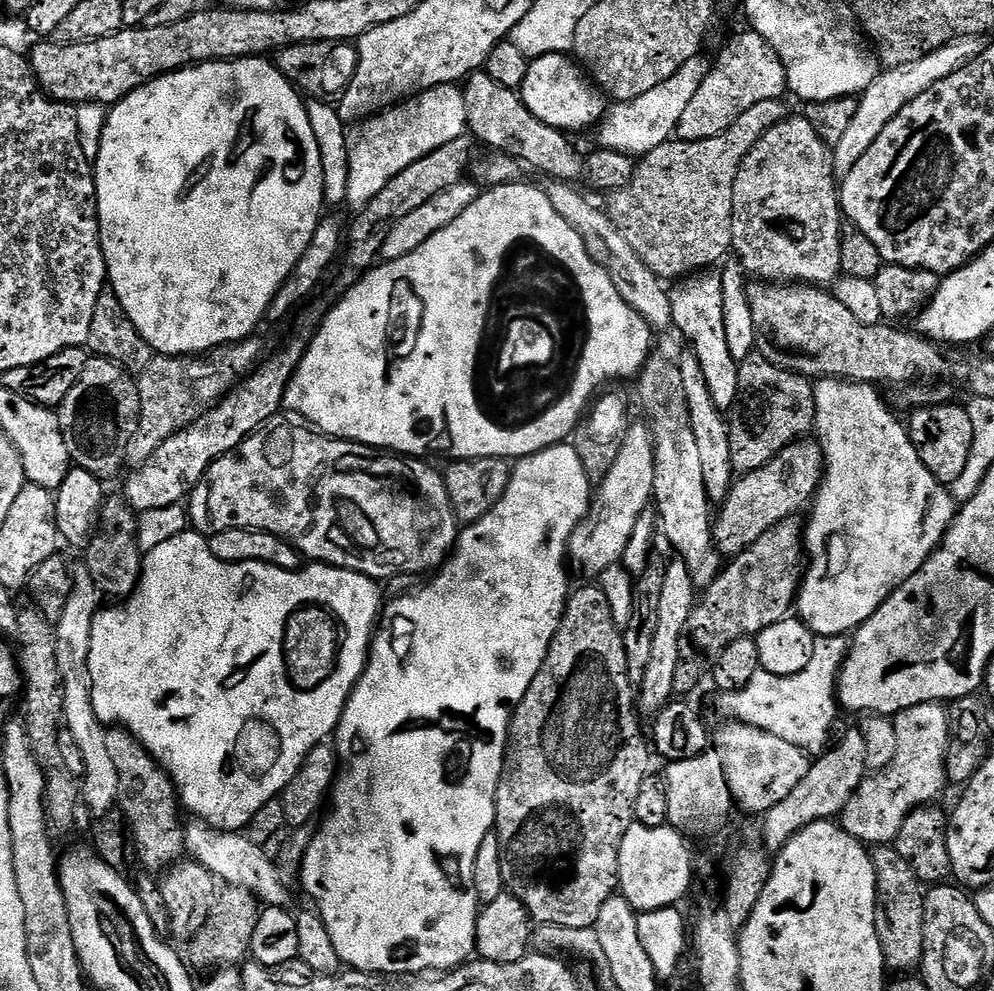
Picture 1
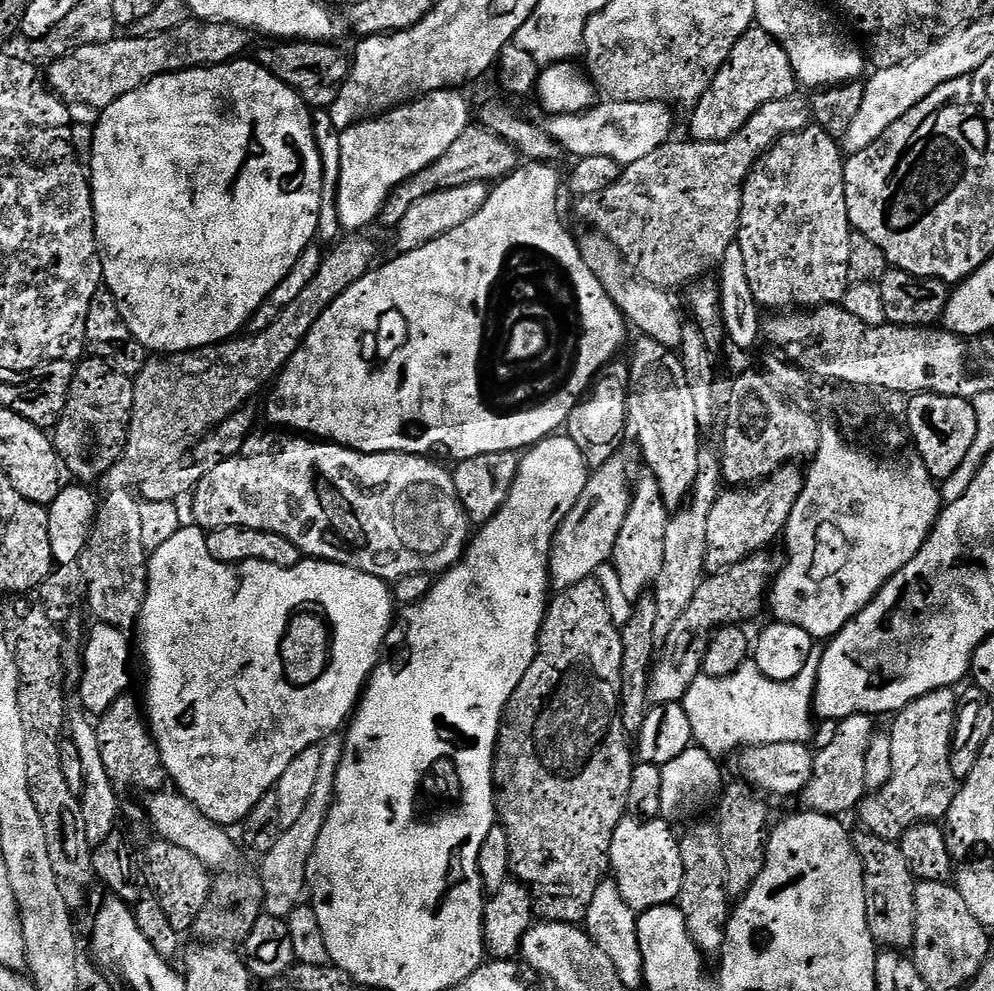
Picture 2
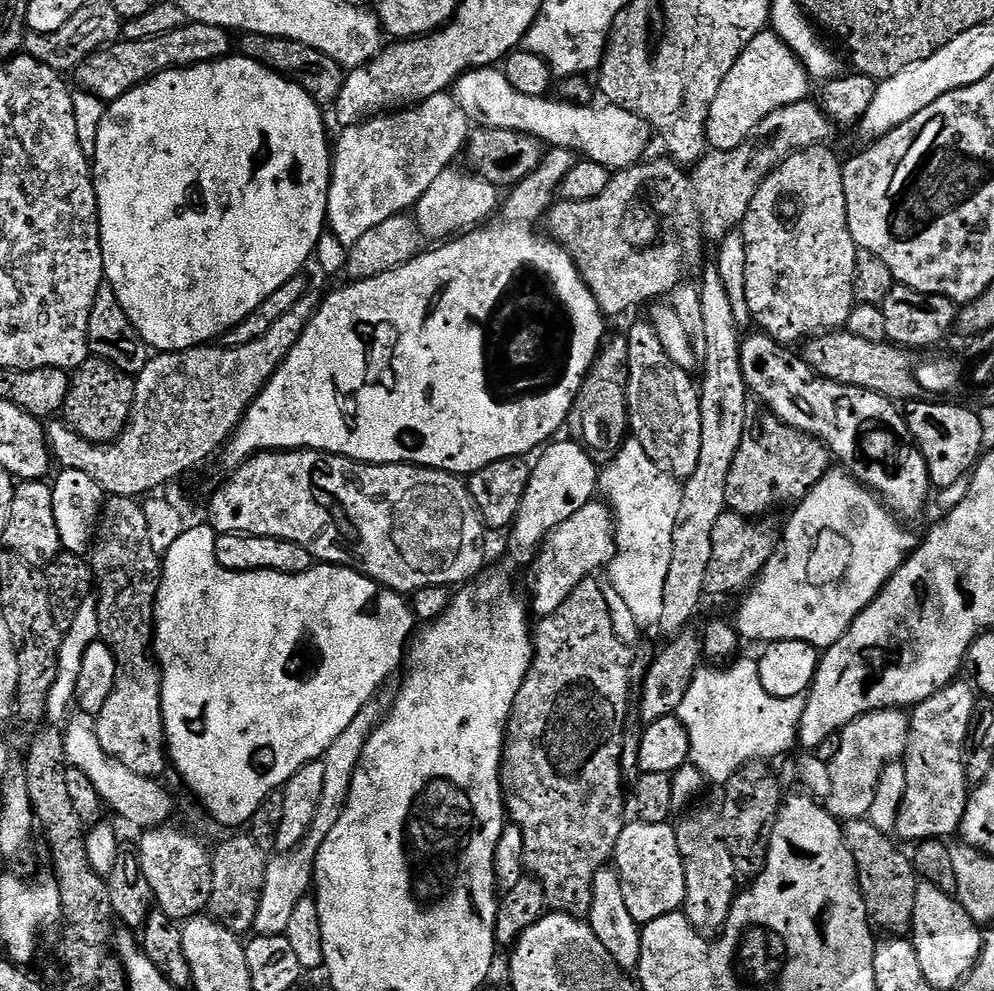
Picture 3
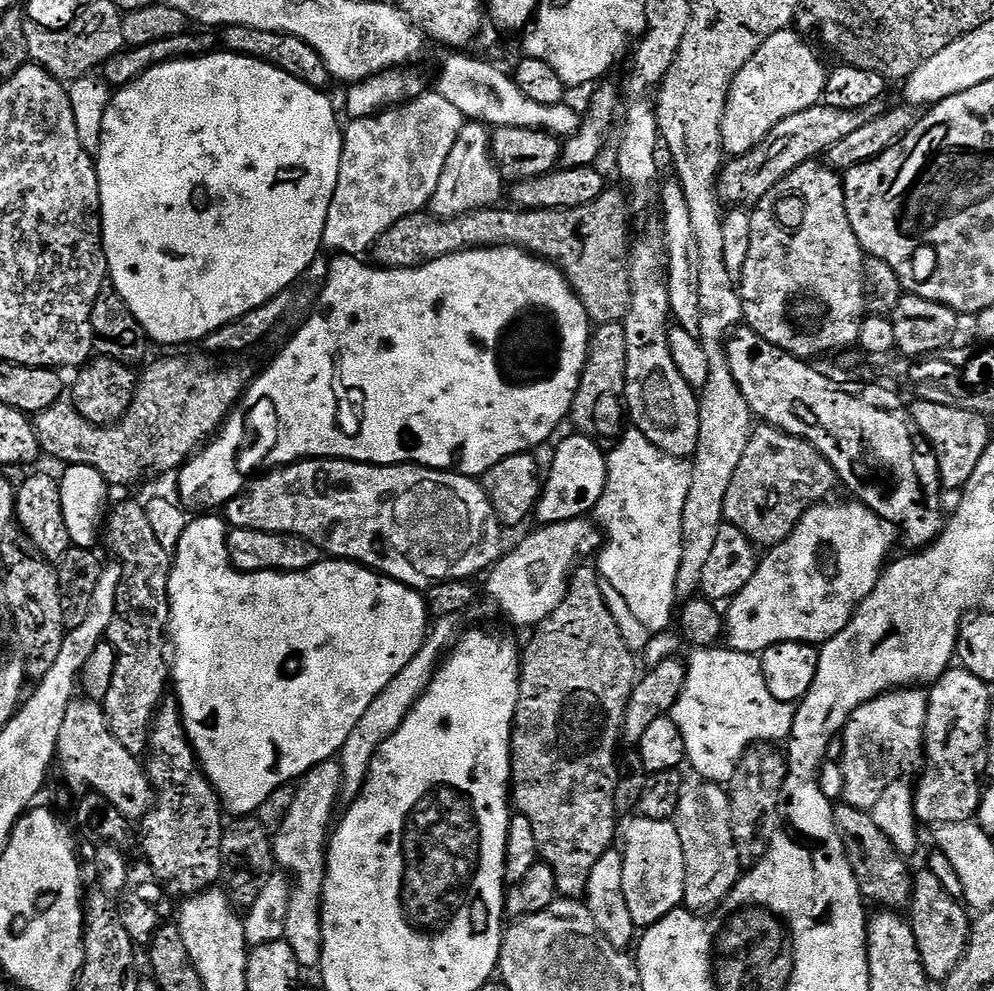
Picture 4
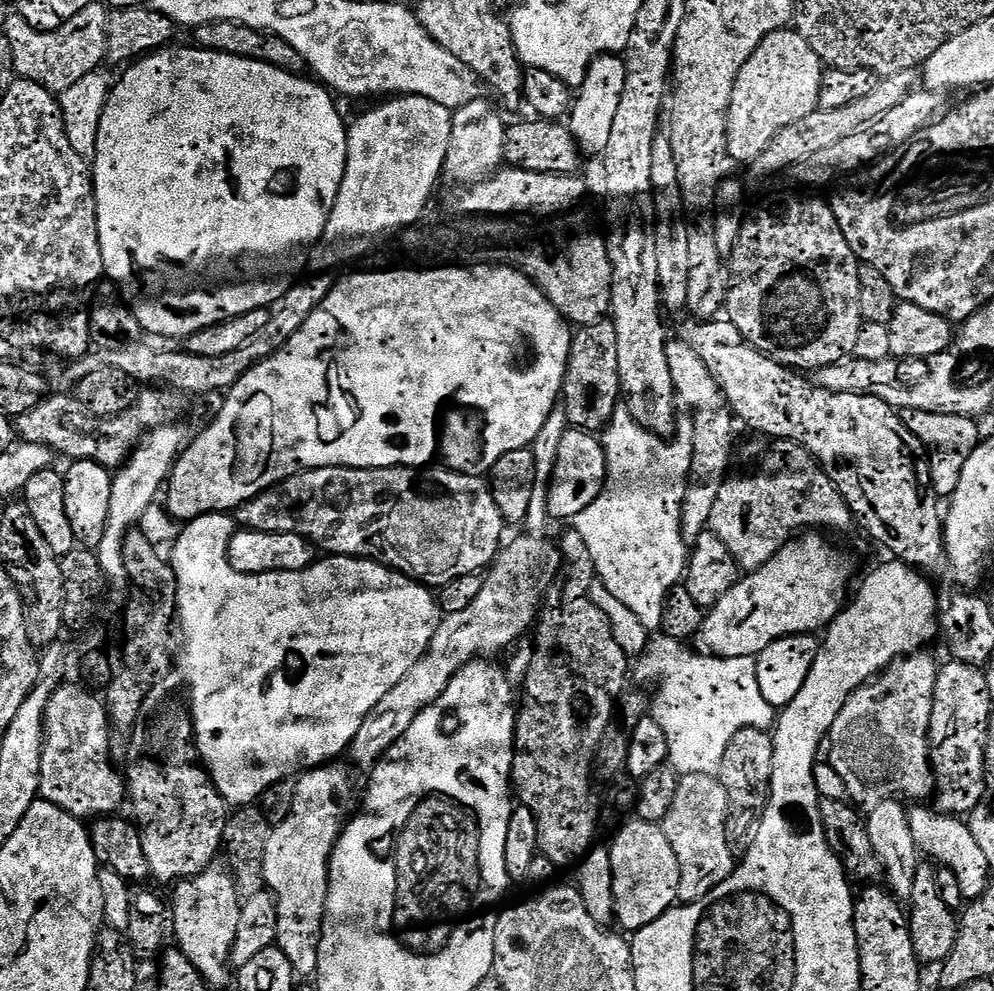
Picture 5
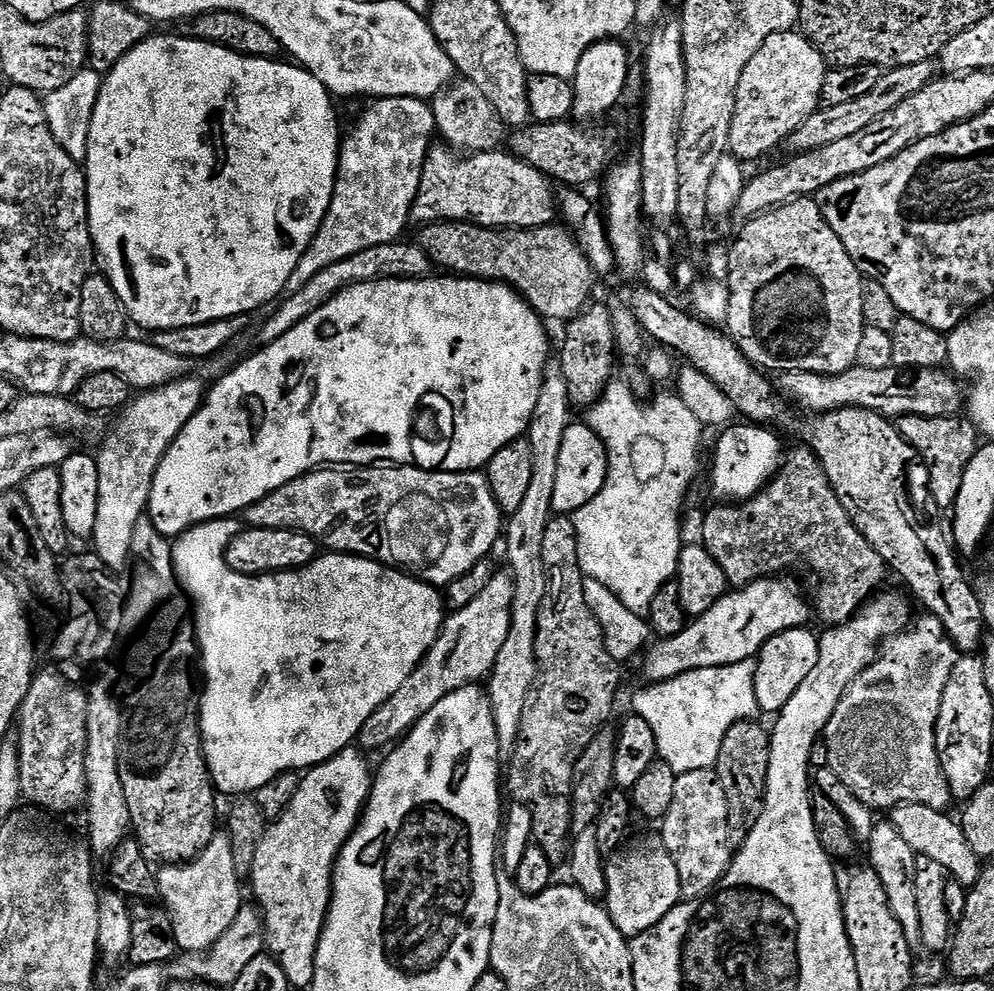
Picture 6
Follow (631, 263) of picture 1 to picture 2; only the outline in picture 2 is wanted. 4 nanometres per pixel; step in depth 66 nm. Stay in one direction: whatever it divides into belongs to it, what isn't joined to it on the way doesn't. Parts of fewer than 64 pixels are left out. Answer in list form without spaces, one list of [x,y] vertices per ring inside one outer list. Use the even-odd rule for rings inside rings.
[[[599,234],[591,236],[592,238],[584,240],[582,238],[579,241],[580,253],[586,266],[602,282],[607,296],[618,306],[625,319],[634,328],[635,326],[638,328],[637,331],[641,335],[660,342],[668,349],[679,349],[682,345],[685,321],[683,319],[680,320],[680,314],[671,298],[673,295],[663,288],[649,284],[648,281],[638,278],[631,280],[630,274],[632,275],[632,272],[630,266],[614,244]]]

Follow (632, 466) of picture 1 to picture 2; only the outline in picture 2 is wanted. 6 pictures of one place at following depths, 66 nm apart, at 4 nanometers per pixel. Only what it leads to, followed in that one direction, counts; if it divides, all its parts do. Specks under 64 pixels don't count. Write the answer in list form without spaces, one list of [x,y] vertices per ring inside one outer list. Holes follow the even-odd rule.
[[[617,454],[589,475],[582,498],[578,498],[574,510],[570,510],[557,530],[548,559],[548,574],[553,589],[573,588],[578,586],[578,582],[593,579],[598,569],[611,561],[634,495],[632,460],[624,455]]]

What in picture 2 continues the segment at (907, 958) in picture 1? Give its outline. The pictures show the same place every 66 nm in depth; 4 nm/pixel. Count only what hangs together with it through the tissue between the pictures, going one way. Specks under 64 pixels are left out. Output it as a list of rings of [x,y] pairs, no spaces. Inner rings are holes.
[[[871,834],[856,836],[854,843],[856,852],[864,867],[864,889],[866,890],[866,906],[868,907],[868,925],[870,934],[877,945],[884,950],[908,950],[912,948],[914,934],[916,933],[916,886],[917,879],[913,876],[906,858],[902,854],[897,841],[888,841]]]

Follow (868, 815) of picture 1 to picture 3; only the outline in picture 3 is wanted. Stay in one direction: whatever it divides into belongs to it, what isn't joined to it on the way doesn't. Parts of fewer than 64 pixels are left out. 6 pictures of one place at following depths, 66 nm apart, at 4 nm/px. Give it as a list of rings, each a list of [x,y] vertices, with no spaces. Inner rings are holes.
[[[958,680],[913,707],[908,748],[902,758],[906,788],[894,829],[899,841],[942,840],[959,831],[970,793],[962,754],[973,727],[976,701],[975,689]]]

